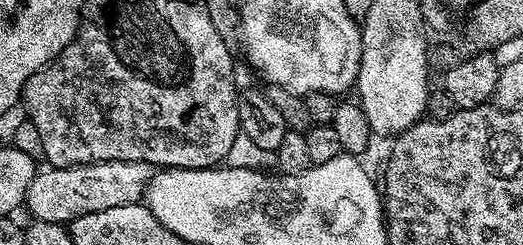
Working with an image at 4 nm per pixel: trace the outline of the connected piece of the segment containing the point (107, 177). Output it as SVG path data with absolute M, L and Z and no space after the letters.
M105 161L104 163L86 163L80 167L52 167L47 171L36 170L33 185L29 185L26 210L31 210L31 219L41 223L70 224L71 220L85 213L97 213L101 209L117 209L117 205L129 205L140 202L151 186L152 164L137 161Z

